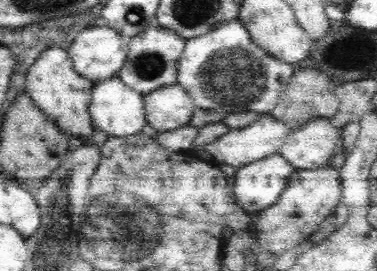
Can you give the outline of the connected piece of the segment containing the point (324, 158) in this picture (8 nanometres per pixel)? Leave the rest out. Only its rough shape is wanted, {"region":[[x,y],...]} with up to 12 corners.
{"region":[[320,117],[294,129],[279,154],[294,170],[329,164],[342,130]]}

